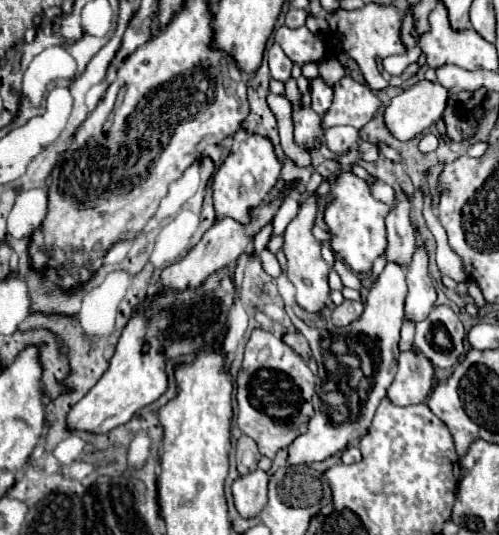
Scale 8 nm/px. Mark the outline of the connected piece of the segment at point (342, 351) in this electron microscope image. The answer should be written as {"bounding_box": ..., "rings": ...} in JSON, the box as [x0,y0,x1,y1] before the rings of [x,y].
{"bounding_box":[287,262,407,466],"rings":[[[389,262],[383,272],[379,274],[377,280],[373,280],[367,300],[365,300],[365,310],[361,314],[359,320],[351,322],[345,328],[315,328],[315,326],[307,326],[303,320],[299,320],[293,312],[291,320],[293,324],[303,332],[303,336],[307,338],[313,358],[319,366],[319,382],[317,382],[317,392],[313,396],[313,408],[315,408],[315,416],[309,420],[307,424],[307,432],[299,434],[287,448],[289,458],[287,464],[289,466],[299,466],[299,464],[313,464],[313,462],[323,462],[339,452],[343,452],[349,444],[351,436],[361,438],[363,434],[367,434],[373,414],[379,406],[379,402],[385,398],[387,388],[391,386],[395,374],[397,374],[397,356],[399,356],[399,330],[403,324],[403,316],[405,316],[405,298],[407,298],[407,284],[405,284],[405,266],[397,264],[397,262]]]}

